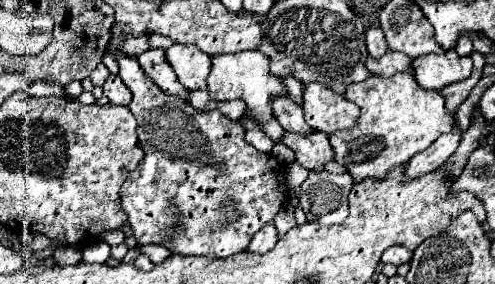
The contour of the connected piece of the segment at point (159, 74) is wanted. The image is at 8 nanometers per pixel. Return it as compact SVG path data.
M147 49L145 53L141 53L137 57L139 65L145 69L145 73L169 95L179 95L183 99L187 99L187 91L183 89L183 85L179 85L171 65L167 63L165 51L163 49Z

